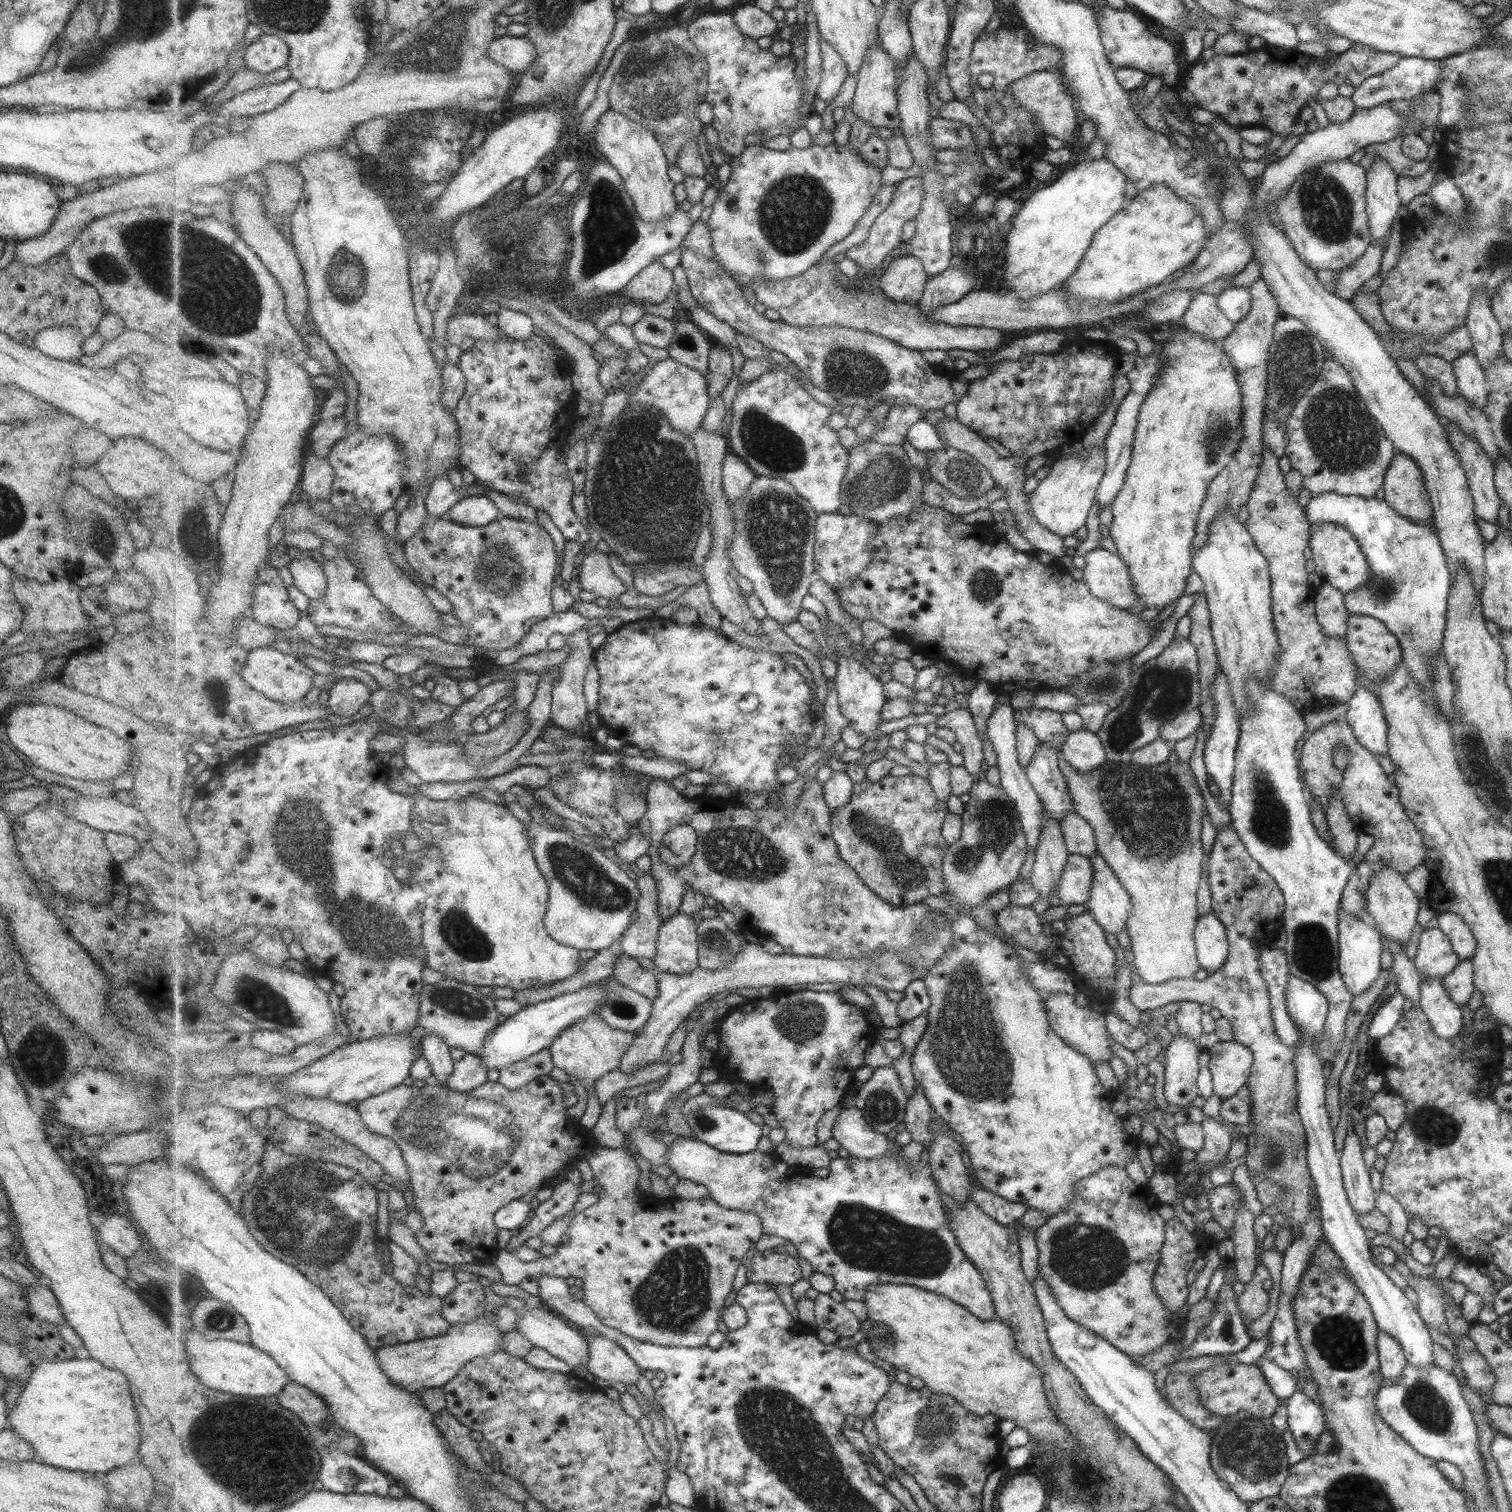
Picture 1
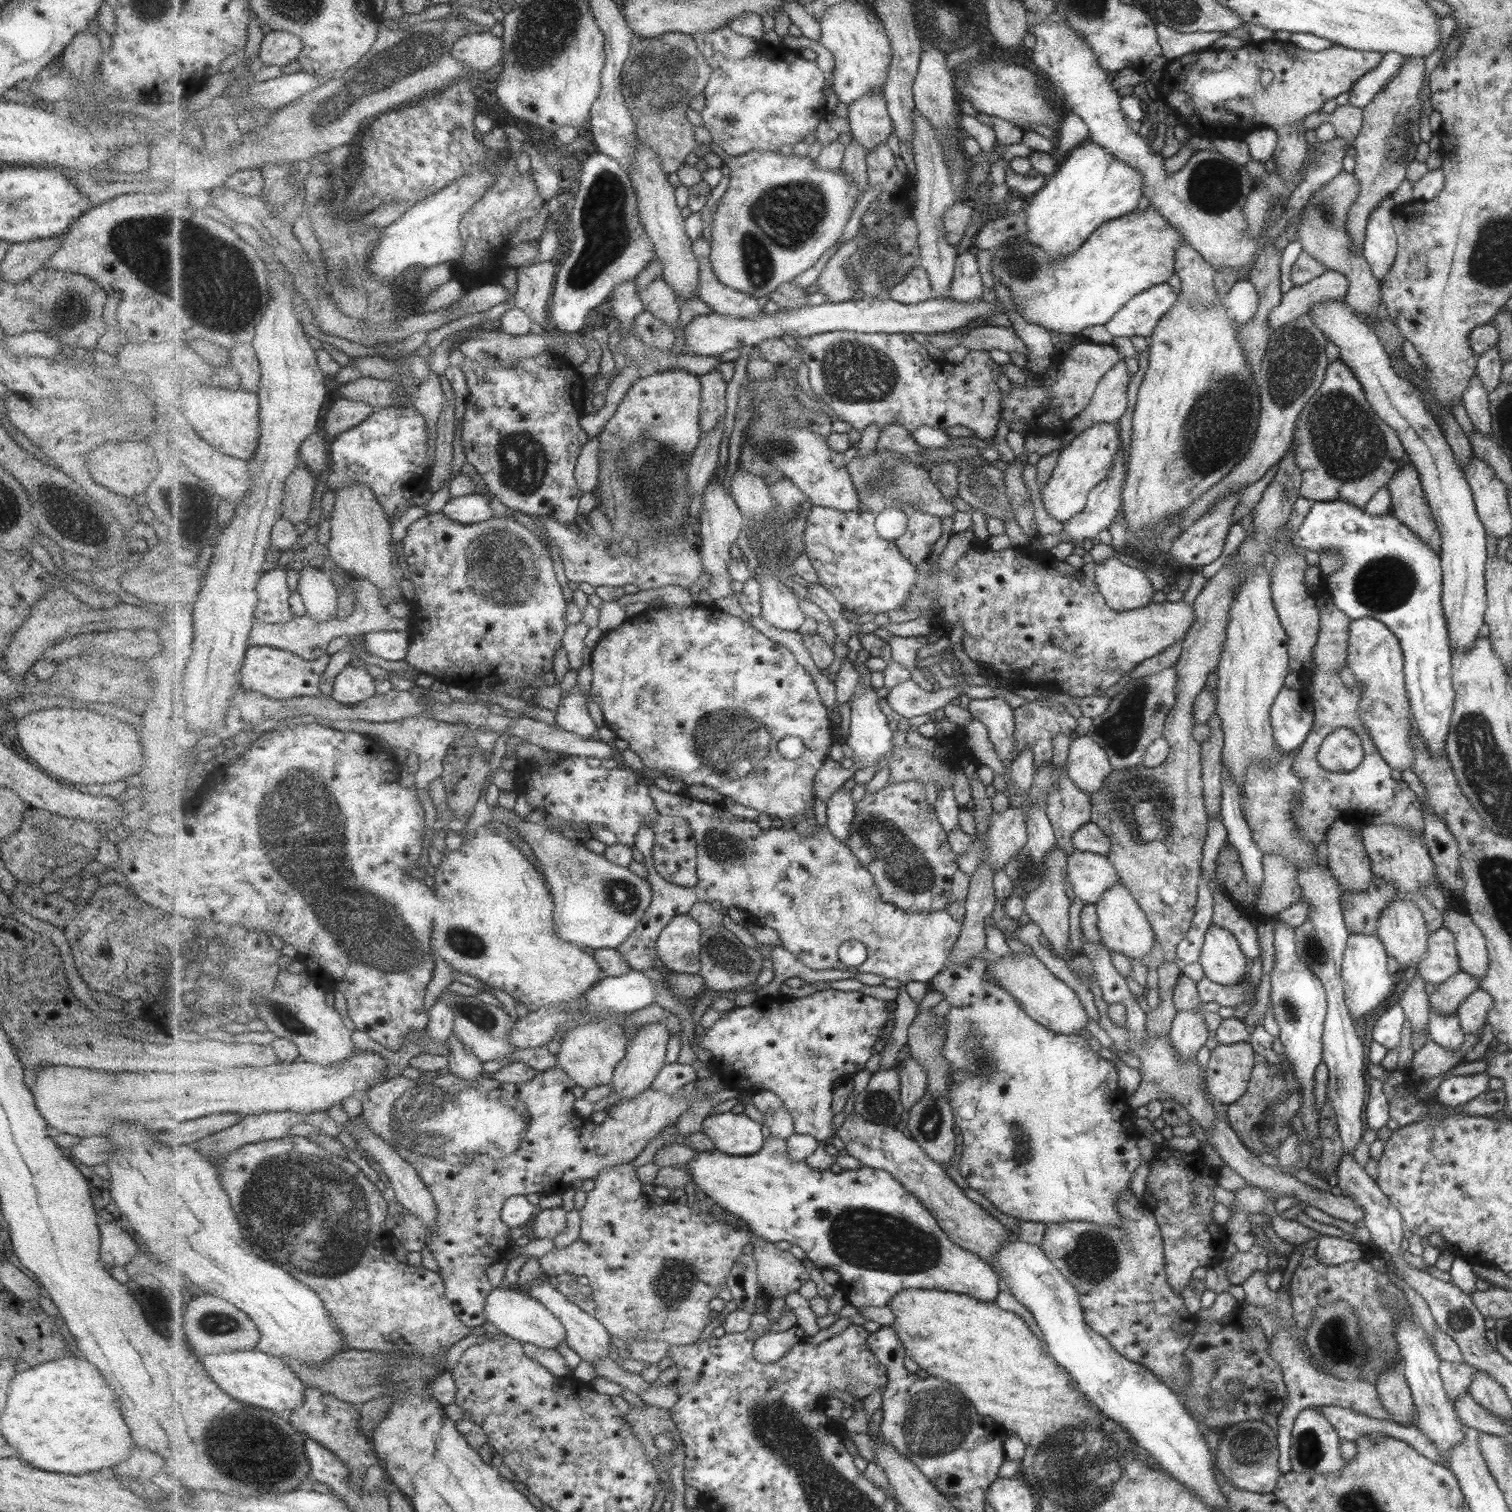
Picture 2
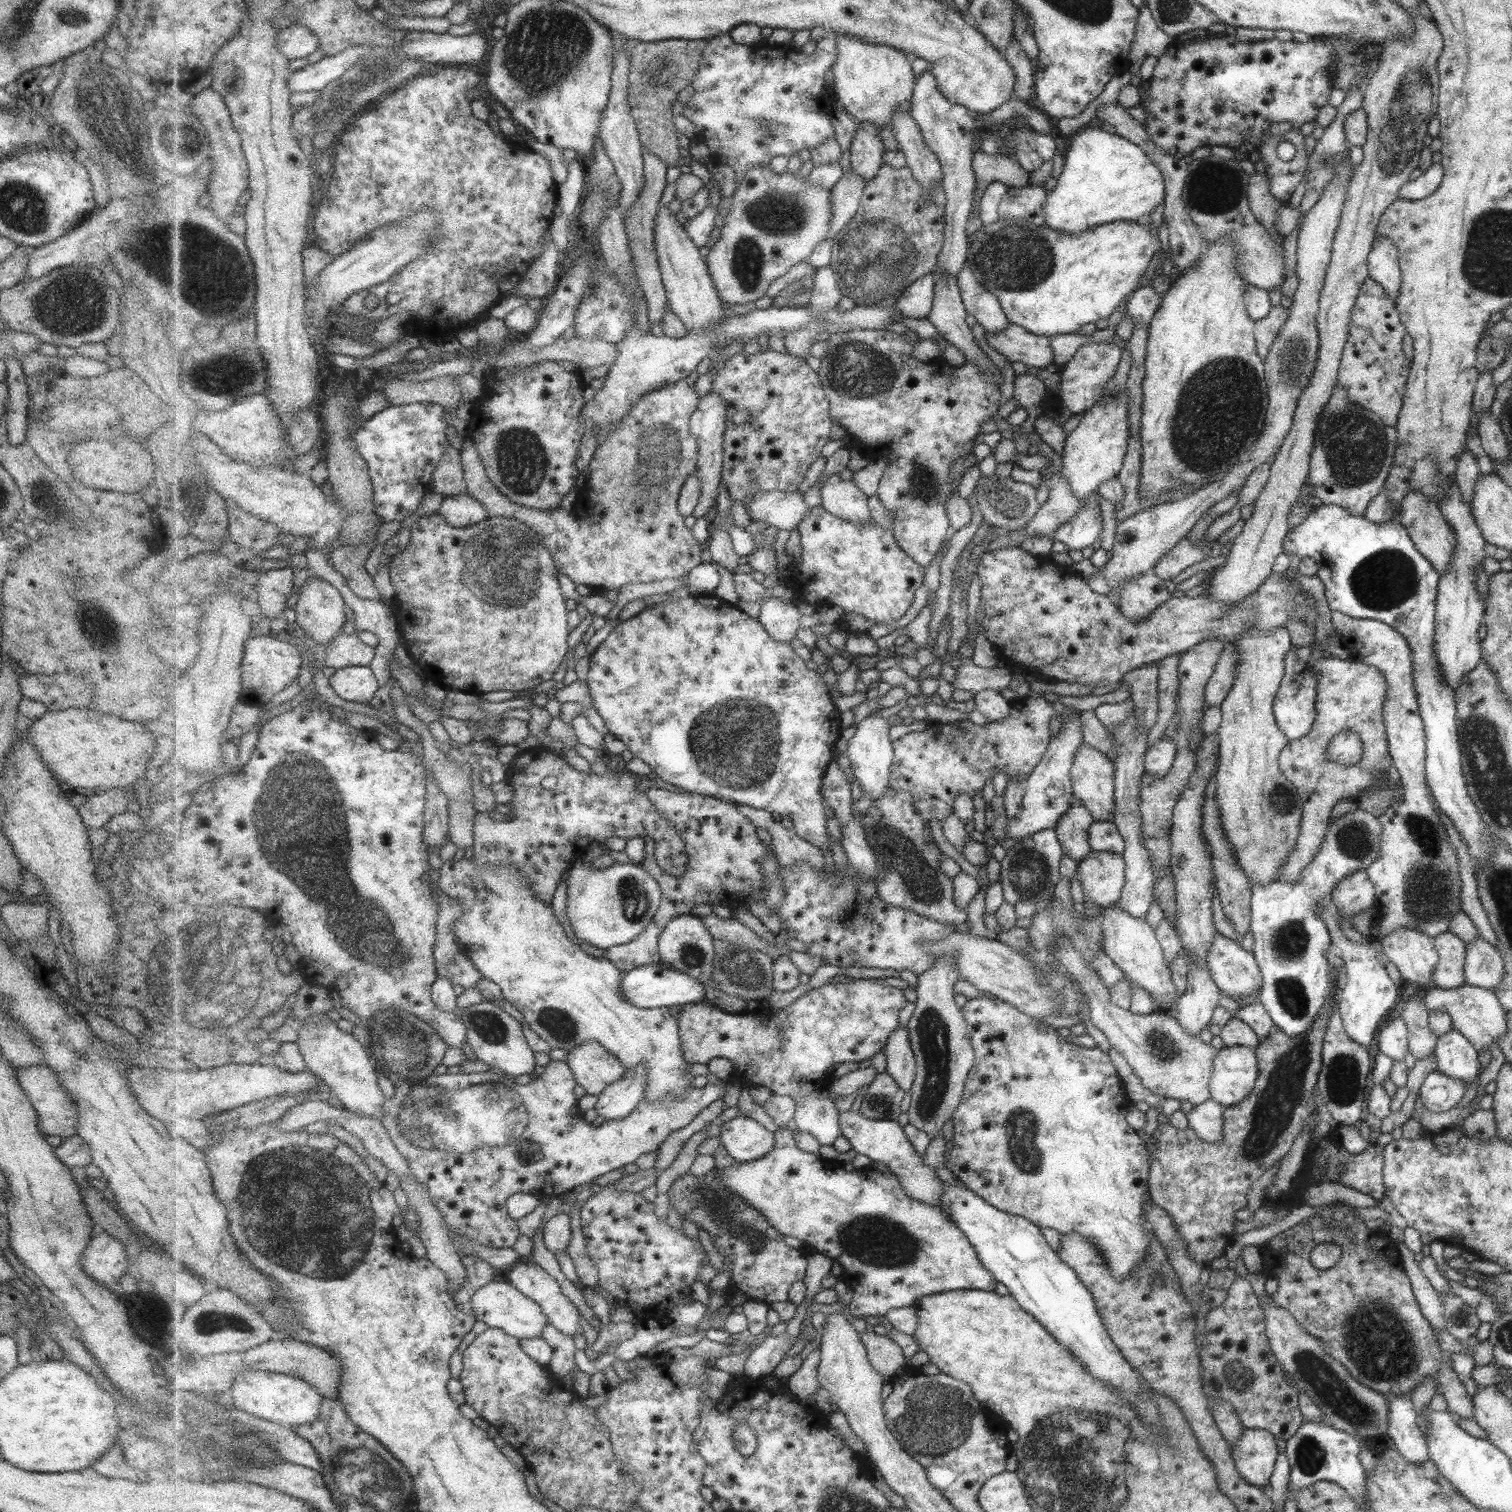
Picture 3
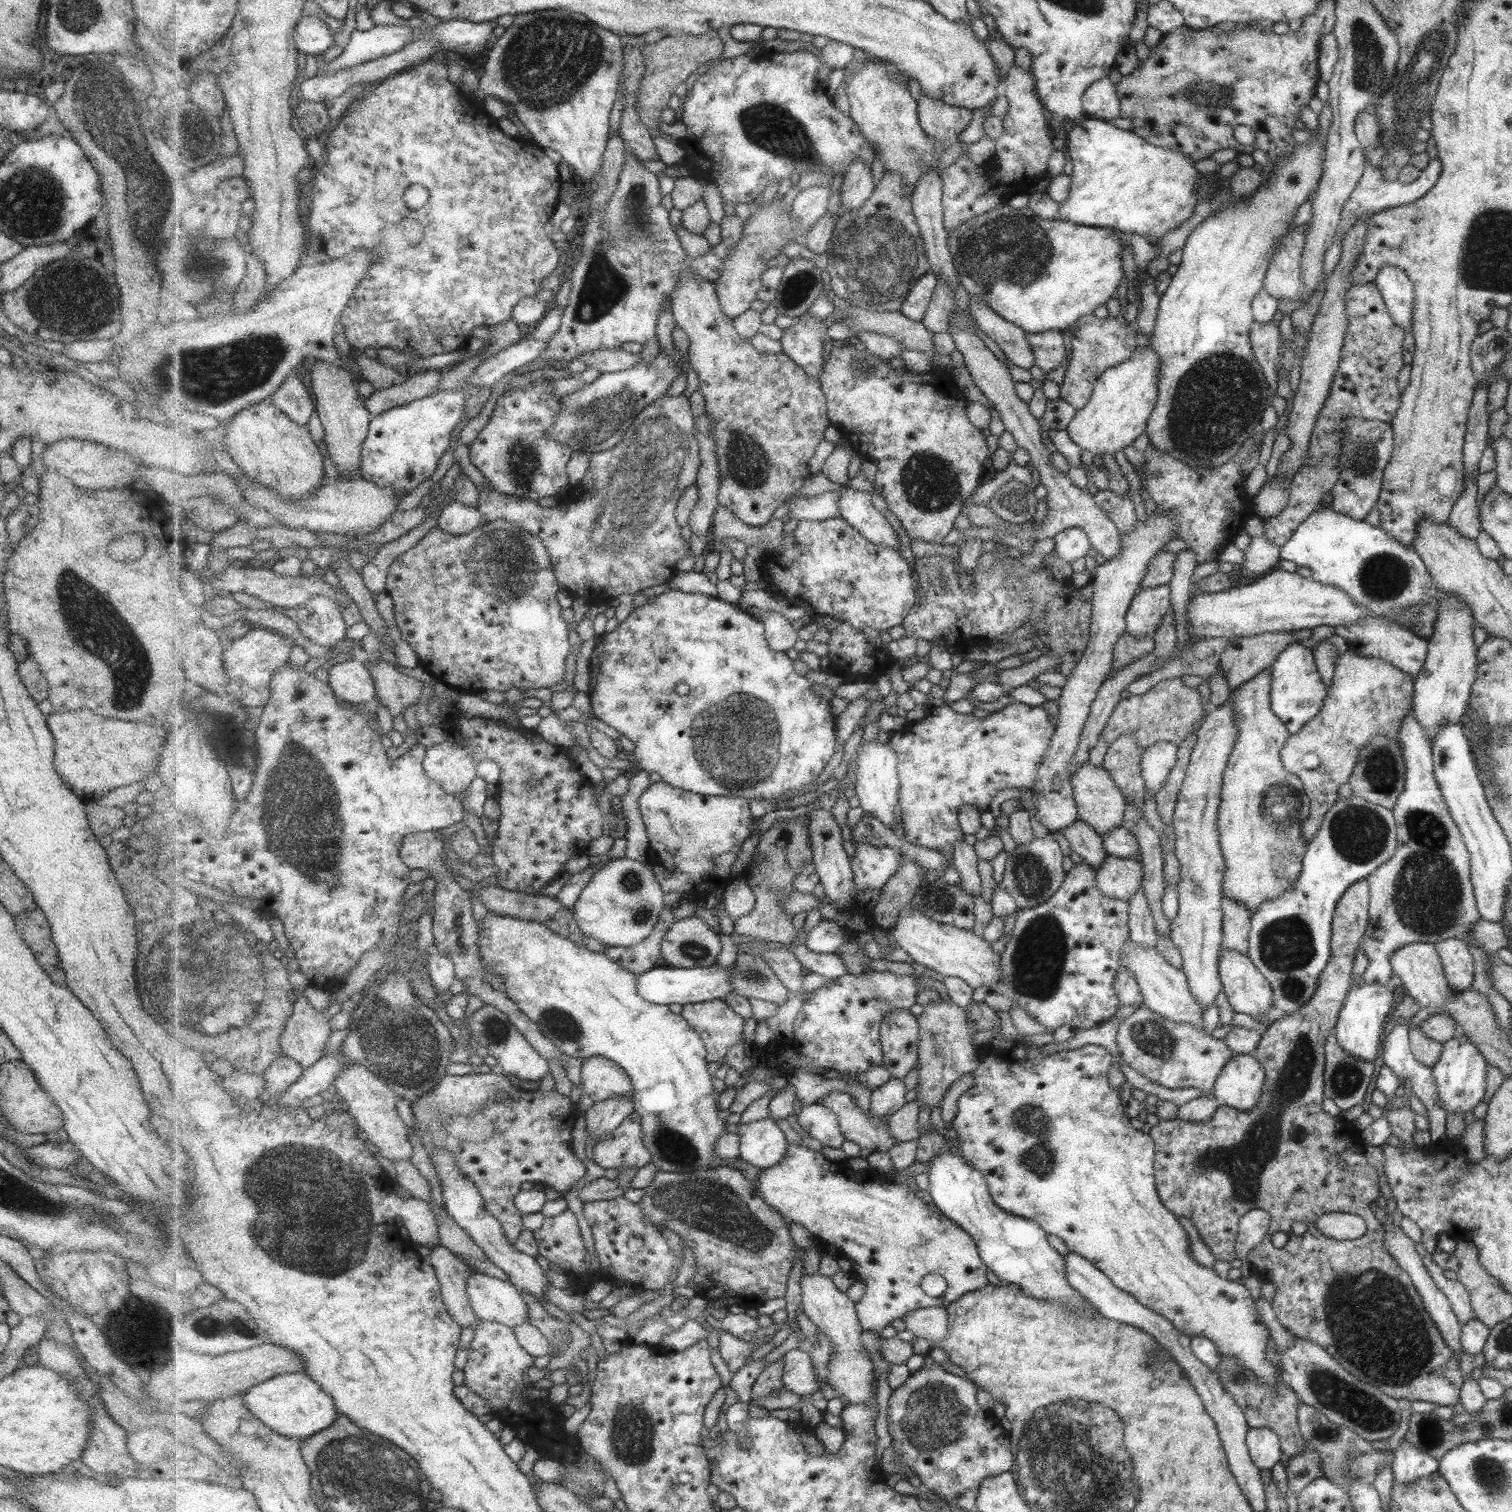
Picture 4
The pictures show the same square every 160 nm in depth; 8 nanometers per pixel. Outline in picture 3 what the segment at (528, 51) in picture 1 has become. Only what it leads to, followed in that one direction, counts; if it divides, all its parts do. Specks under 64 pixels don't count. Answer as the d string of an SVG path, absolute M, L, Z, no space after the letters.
M408 32L401 42L402 53L428 63L466 66L479 64L489 52L487 38L472 33L467 36L433 34L433 32Z

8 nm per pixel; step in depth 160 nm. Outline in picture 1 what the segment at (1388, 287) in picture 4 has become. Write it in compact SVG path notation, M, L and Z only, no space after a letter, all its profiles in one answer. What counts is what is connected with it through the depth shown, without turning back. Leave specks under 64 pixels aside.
M1379 156L1370 161L1366 172L1366 214L1369 216L1370 242L1386 242L1389 226L1400 205L1398 177Z

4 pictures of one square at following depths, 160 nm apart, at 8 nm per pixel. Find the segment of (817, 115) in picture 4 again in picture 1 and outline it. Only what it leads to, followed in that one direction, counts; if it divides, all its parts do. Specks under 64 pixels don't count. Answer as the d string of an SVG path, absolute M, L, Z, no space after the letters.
M721 13L721 14L709 14L704 15L702 17L697 18L694 22L690 23L689 25L685 26L688 30L688 34L690 35L690 38L693 40L695 47L697 47L704 55L706 55L706 59L709 63L709 80L710 85L708 88L708 98L706 99L706 103L708 103L712 108L712 114L713 117L711 119L711 124L709 124L716 132L719 134L719 144L721 148L723 148L724 153L731 156L739 156L746 148L745 138L747 138L747 134L751 134L752 132L759 132L761 135L762 132L765 132L767 128L771 128L773 126L779 126L779 124L786 124L789 129L788 132L784 135L787 137L790 133L794 132L796 129L803 127L802 126L796 126L796 122L802 117L801 113L801 98L803 95L803 86L805 84L805 79L803 79L803 83L797 82L797 76L795 75L795 70L797 70L797 58L795 56L792 56L791 53L789 53L786 56L775 56L771 53L771 51L763 48L759 48L760 44L756 42L755 39L746 36L743 34L741 30L737 27L737 24L735 24L734 16L731 14Z

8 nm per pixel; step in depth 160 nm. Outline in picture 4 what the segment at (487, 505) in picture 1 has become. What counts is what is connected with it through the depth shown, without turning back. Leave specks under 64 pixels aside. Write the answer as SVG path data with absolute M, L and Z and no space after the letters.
M457 500L448 504L439 516L438 527L454 535L470 533L485 522L478 508L465 506Z

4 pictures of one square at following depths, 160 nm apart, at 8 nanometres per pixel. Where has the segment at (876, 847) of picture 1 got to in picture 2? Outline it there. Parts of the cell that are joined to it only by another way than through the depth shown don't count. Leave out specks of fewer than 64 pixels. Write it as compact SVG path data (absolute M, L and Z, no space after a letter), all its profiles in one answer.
M921 781L887 783L876 793L866 793L856 802L856 815L848 838L848 846L860 864L874 875L873 882L878 885L882 898L914 913L948 908L954 889L954 876L960 870L958 854L952 849L948 832L938 820L935 804L929 804L927 800L925 785Z

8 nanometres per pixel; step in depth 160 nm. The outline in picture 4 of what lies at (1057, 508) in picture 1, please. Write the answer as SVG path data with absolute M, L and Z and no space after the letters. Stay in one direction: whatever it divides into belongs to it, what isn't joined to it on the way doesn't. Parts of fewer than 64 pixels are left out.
M1148 346L1135 347L1125 362L1107 369L1095 381L1090 401L1073 415L1066 428L1071 440L1099 461L1101 455L1115 455L1126 449L1146 430L1146 422L1158 398L1158 355Z

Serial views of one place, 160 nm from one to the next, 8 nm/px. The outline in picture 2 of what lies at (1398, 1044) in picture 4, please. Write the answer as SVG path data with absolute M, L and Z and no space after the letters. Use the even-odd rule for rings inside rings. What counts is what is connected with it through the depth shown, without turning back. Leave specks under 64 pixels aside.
M1394 1004L1377 1018L1371 1030L1371 1038L1386 1049L1395 1049L1399 1043L1399 1031L1406 1018L1404 1012ZM1485 1073L1473 1076L1452 1076L1443 1079L1435 1089L1437 1100L1448 1107L1460 1107L1478 1094L1484 1093L1489 1076Z

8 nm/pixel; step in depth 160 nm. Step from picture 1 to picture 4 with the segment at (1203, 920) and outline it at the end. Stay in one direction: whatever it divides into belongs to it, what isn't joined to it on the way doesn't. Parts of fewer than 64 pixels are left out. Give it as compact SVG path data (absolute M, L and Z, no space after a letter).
M1221 950L1218 974L1222 993L1234 1012L1257 1018L1274 1008L1274 992L1270 984L1246 954Z

